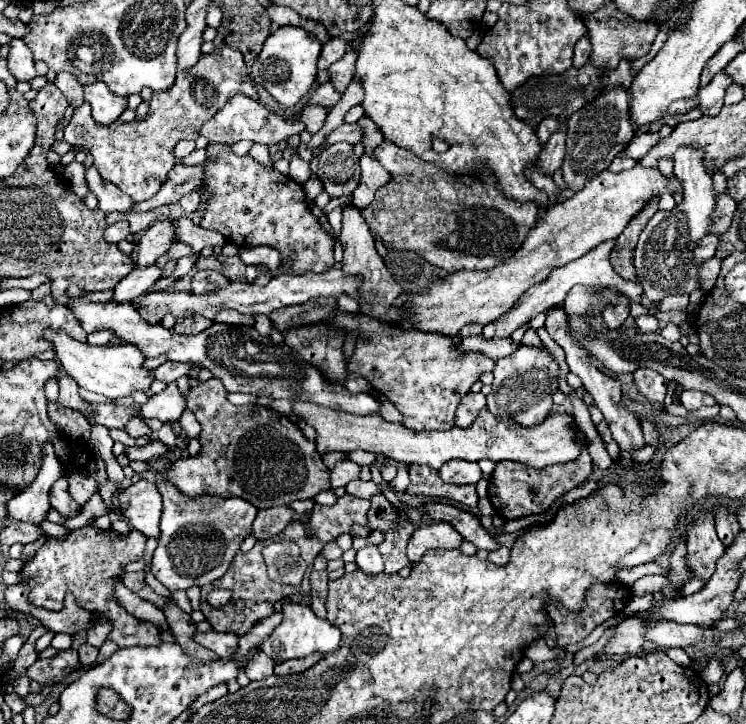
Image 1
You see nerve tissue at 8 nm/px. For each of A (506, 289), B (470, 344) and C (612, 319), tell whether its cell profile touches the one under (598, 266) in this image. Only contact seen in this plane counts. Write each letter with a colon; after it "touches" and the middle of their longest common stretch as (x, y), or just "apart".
A: touches (547, 277)
B: touches (495, 336)
C: touches (626, 295)

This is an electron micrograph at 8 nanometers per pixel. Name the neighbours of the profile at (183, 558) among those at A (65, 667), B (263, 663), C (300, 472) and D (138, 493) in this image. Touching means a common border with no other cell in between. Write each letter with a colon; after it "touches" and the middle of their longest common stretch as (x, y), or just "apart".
A: apart
B: apart
C: touches (207, 494)
D: touches (161, 500)

